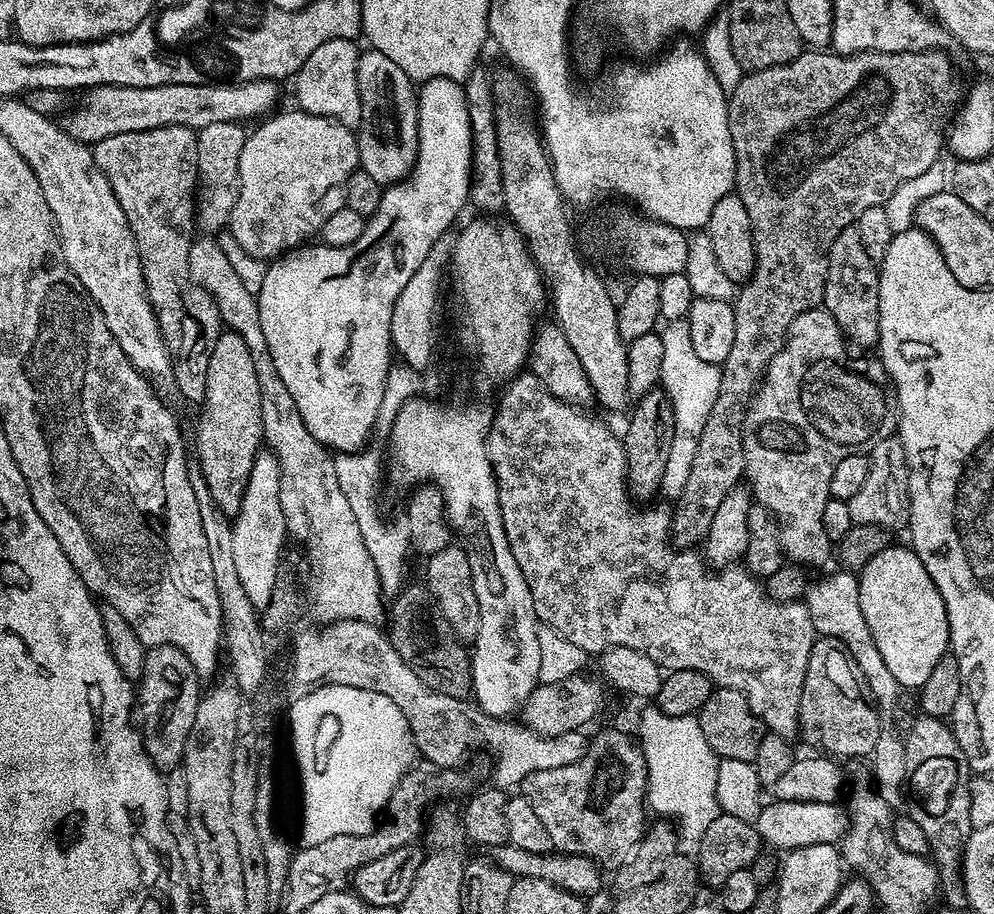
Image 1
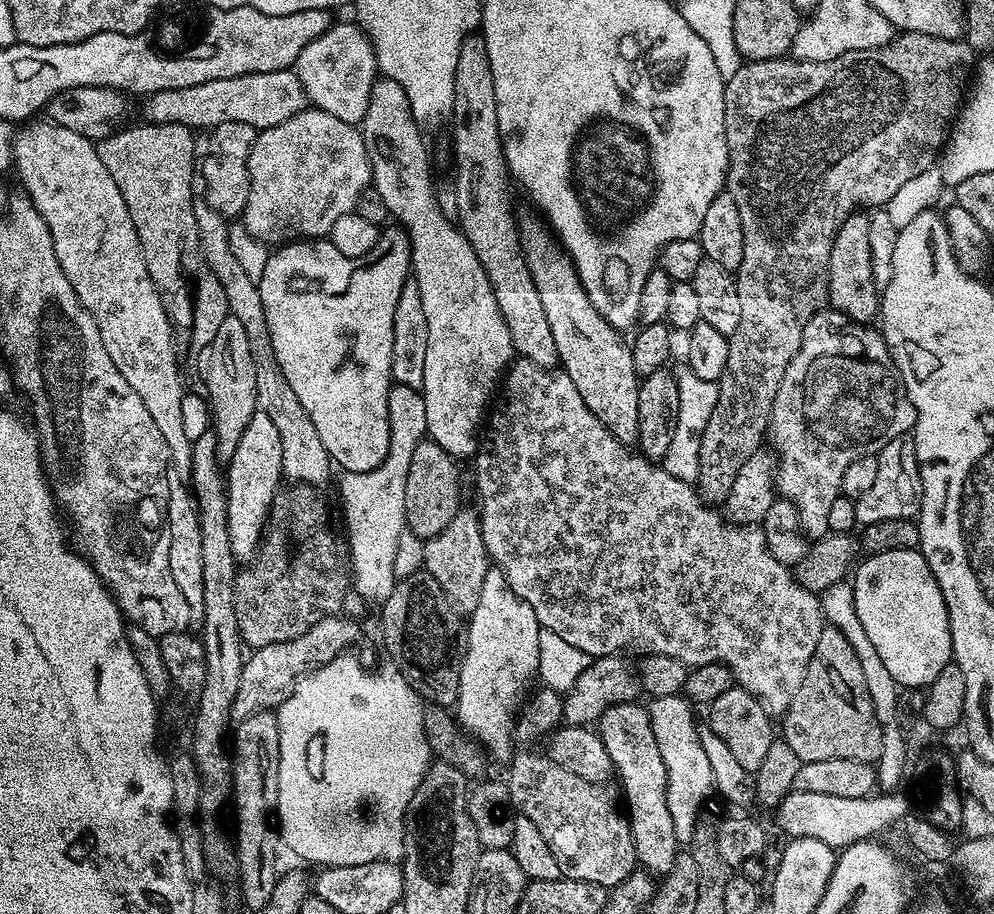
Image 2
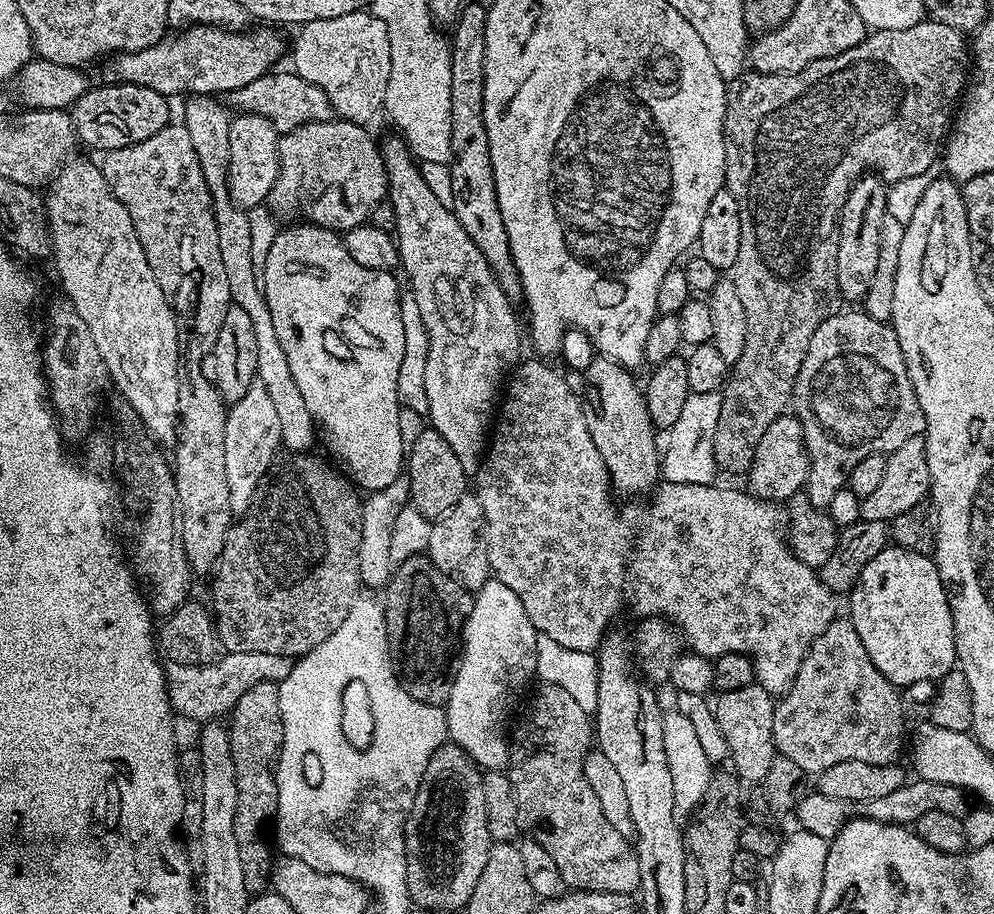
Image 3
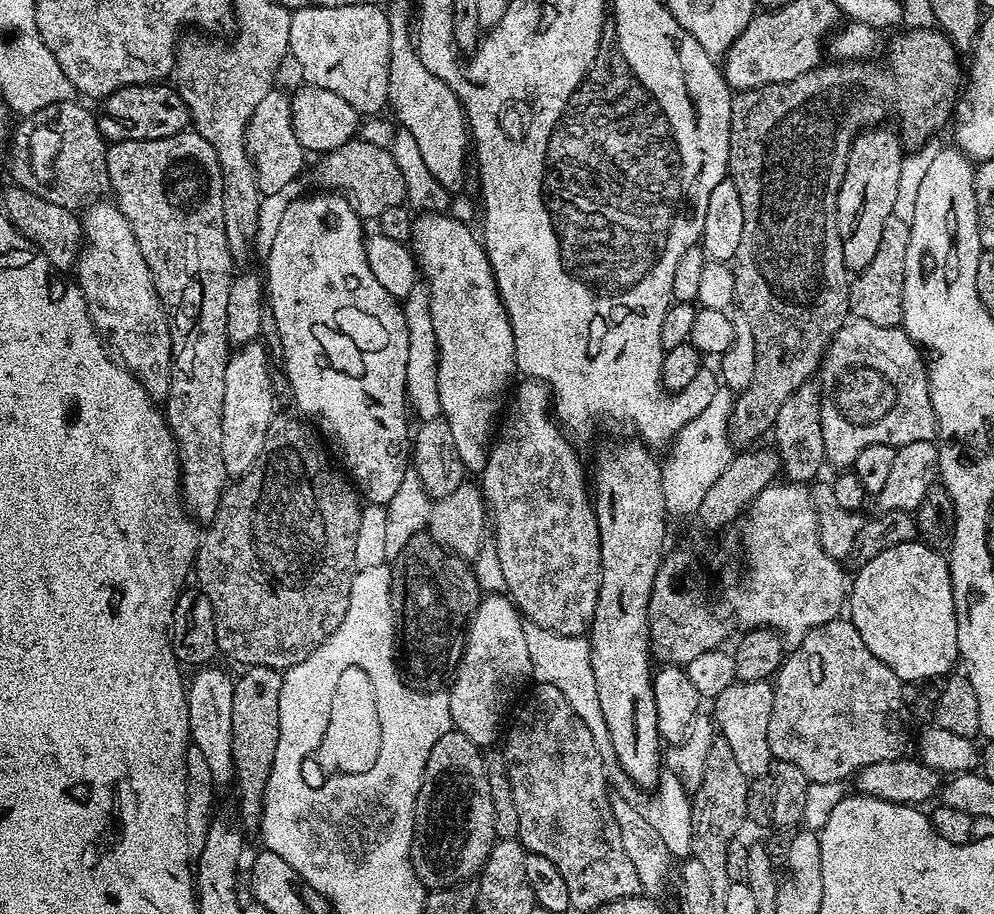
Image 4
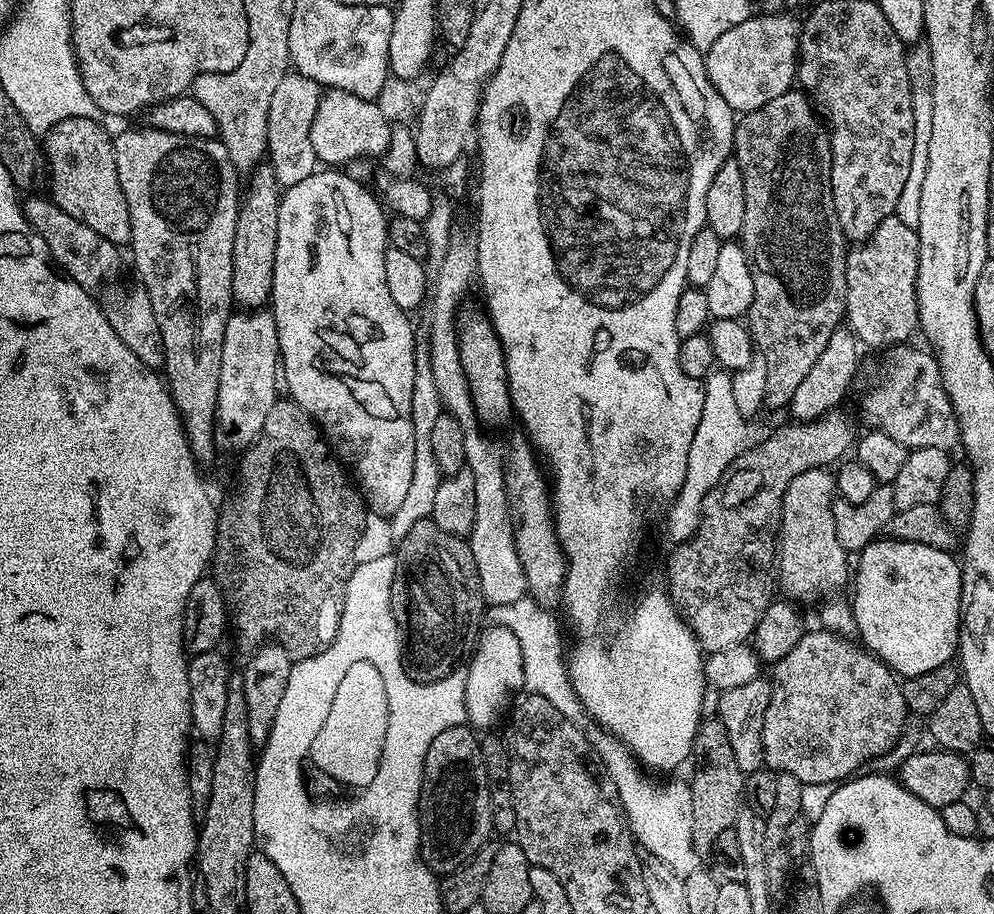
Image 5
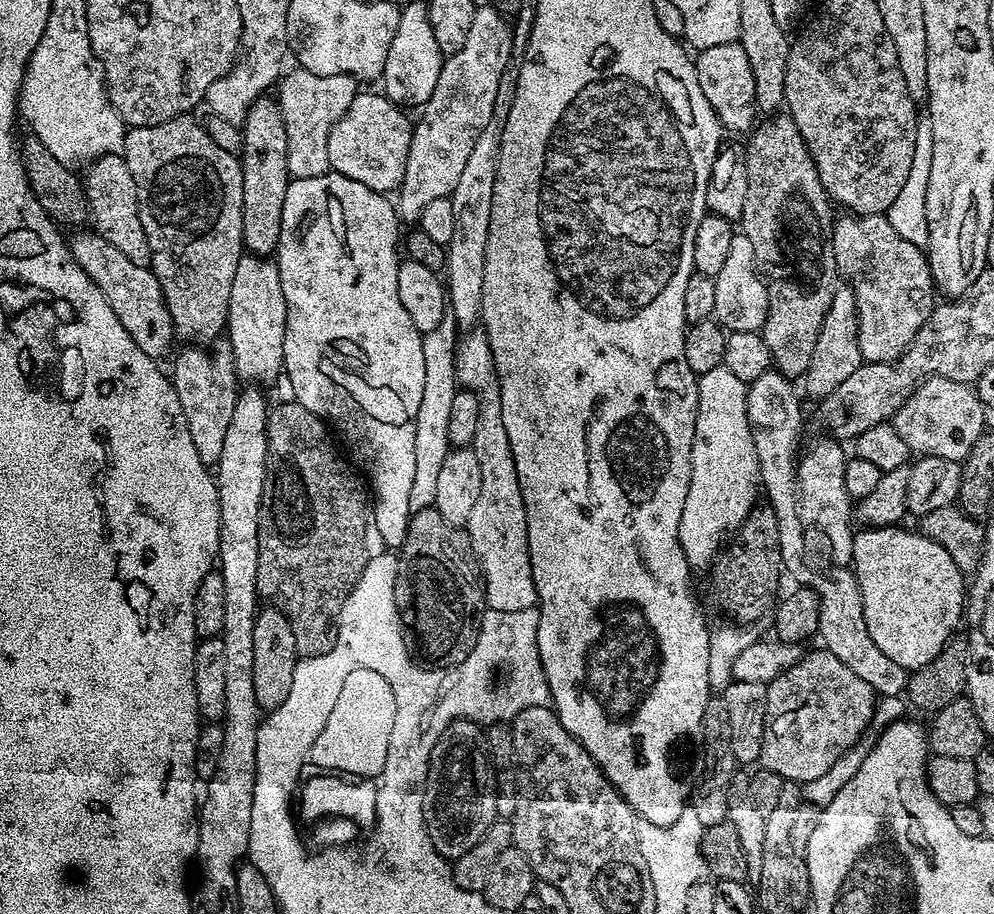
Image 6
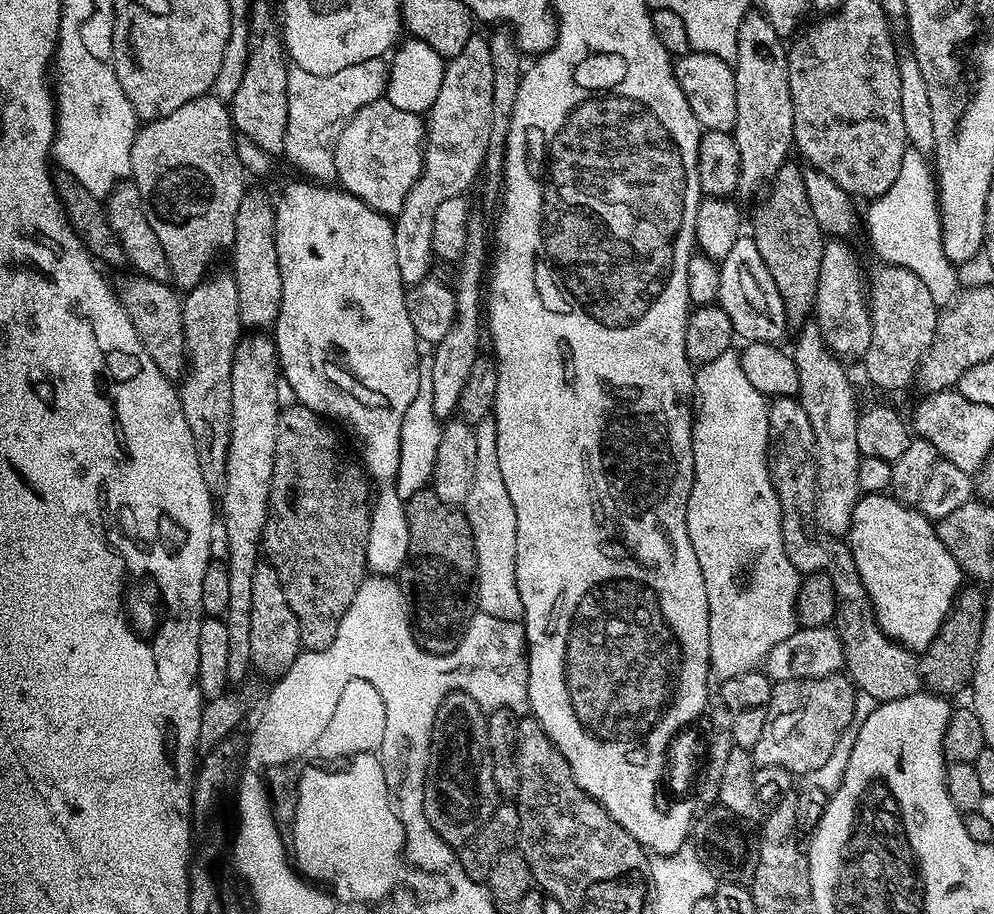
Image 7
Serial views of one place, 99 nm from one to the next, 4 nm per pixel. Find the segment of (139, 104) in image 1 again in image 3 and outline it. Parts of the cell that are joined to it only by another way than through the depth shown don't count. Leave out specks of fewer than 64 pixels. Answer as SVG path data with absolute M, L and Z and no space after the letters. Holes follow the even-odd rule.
M295 70L280 71L267 72L262 78L254 78L250 86L242 86L238 91L231 93L230 100L233 104L231 107L233 109L236 107L236 110L240 112L258 114L270 120L277 133L280 134L292 132L304 124L333 119L334 113L330 106L330 98L326 98L326 94L318 90L318 86L306 82L306 78L299 76Z

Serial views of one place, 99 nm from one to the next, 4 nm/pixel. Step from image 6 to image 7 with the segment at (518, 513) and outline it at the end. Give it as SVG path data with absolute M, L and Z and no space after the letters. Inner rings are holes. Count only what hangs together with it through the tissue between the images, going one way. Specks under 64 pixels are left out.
M492 422L475 425L475 429L478 438L478 467L474 470L474 486L470 488L470 494L462 505L462 511L467 516L470 530L474 534L478 573L477 609L502 621L521 621L524 606L517 586L518 518L514 518L514 502L510 502L506 482L502 479L502 469L498 466L498 434L495 423Z

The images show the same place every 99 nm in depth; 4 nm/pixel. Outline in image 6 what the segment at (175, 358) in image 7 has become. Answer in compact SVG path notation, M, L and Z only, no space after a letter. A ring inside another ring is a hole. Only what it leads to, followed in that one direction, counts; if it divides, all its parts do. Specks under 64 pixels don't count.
M76 230L70 236L70 247L72 257L86 270L90 282L106 294L106 302L110 302L110 310L114 310L114 315L118 317L118 322L126 326L126 334L138 342L142 354L146 354L150 359L157 362L163 361L163 356L168 351L171 353L172 340L174 341L174 329L170 310L164 301L162 286L158 282L156 275L152 273L149 266L138 266L118 250L111 242L106 242L95 230Z

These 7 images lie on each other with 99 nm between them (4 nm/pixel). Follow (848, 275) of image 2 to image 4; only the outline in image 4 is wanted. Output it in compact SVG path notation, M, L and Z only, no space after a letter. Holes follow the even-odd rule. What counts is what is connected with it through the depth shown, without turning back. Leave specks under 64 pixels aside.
M873 126L861 131L850 146L846 162L846 174L838 190L836 203L836 225L842 238L842 258L849 273L858 274L878 251L878 242L882 242L882 226L894 210L894 198L898 195L898 174L902 166L906 149L895 127Z

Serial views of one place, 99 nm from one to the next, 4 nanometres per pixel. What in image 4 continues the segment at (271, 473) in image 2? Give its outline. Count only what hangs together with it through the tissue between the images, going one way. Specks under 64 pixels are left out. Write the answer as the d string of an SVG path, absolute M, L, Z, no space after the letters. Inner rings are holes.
M260 342L239 345L229 355L226 366L226 394L222 398L222 458L229 477L239 478L250 471L262 446L274 415L272 378L268 374L268 352Z

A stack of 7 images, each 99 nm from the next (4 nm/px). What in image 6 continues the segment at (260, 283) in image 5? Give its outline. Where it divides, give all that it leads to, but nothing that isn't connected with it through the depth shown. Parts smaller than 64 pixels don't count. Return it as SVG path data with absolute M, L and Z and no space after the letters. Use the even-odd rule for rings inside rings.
M265 94L255 100L246 114L242 131L244 151L240 160L242 174L242 238L244 247L253 256L271 257L282 234L282 202L286 202L289 175L286 162L286 122L282 122L282 110L271 95Z

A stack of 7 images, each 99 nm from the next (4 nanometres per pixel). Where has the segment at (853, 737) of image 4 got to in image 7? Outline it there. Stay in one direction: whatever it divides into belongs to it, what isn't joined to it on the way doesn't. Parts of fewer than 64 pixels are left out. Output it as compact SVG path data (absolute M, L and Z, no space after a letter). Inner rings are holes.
M844 674L773 683L766 727L762 730L762 738L758 738L750 750L753 761L762 768L782 766L796 778L803 778L820 766L826 766L826 762L830 762L830 754L834 754L834 746L838 746L857 719L857 695L856 685Z

